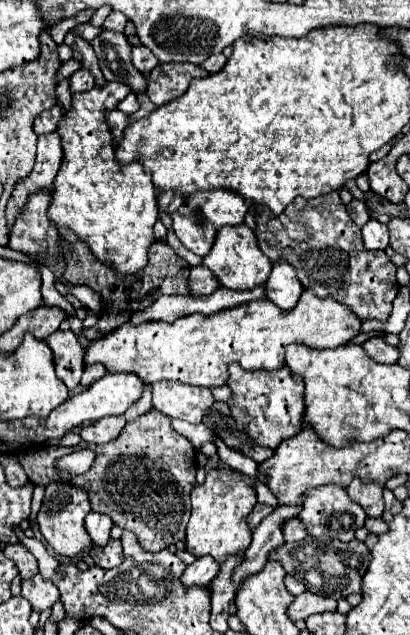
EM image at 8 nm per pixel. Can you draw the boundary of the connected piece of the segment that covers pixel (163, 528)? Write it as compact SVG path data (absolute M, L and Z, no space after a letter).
M152 408L138 420L128 422L118 440L90 446L96 452L94 464L84 476L68 480L88 494L94 512L110 516L122 530L132 530L148 552L184 540L190 492L196 486L196 450L170 422L166 414Z

